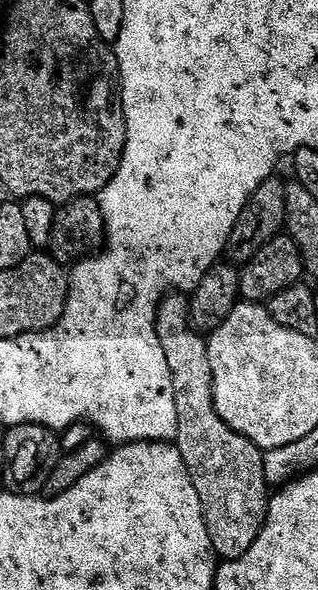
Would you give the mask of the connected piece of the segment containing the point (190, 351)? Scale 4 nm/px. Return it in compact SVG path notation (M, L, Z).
M171 292L161 299L157 305L157 333L163 346L163 354L167 354L167 370L171 370L171 386L175 386L175 414L177 415L177 439L175 441L179 454L183 454L183 462L187 466L187 474L191 474L191 482L195 486L195 494L199 494L199 502L203 506L207 534L211 538L211 546L222 561L237 560L259 538L259 530L265 524L265 515L269 509L271 486L263 474L263 458L265 452L255 446L243 434L231 430L223 418L215 410L213 402L213 375L209 362L209 345L206 337L193 327L189 318L190 297L184 292Z

